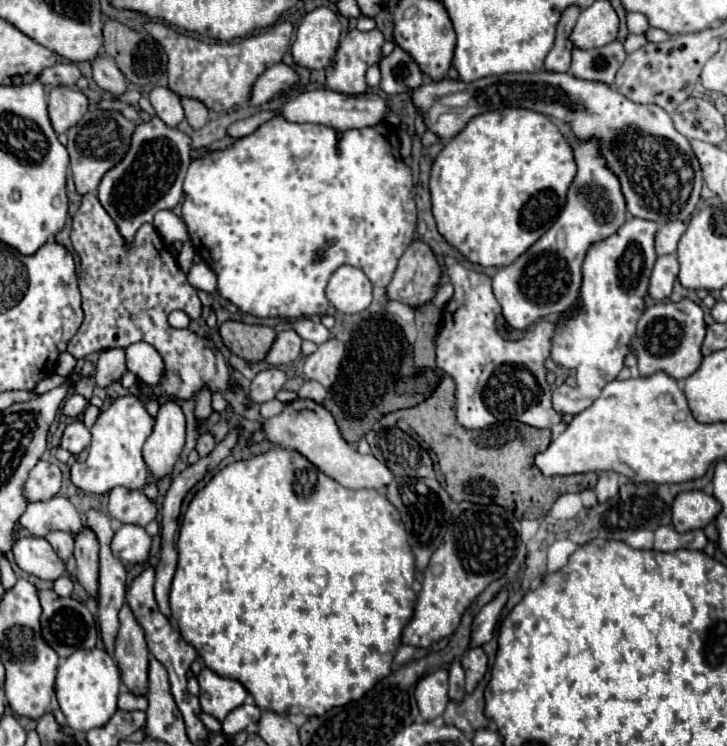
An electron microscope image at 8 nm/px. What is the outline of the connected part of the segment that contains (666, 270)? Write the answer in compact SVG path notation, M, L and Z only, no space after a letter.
M658 256L652 276L650 276L650 284L648 284L648 296L654 300L666 300L672 292L672 284L676 282L678 276L678 260L676 256Z

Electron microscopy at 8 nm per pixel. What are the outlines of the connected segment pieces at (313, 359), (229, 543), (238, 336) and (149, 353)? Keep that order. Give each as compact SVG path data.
M330 338L306 358L304 376L308 380L318 380L322 386L330 388L338 376L342 358L344 358L344 344L336 338Z
M272 448L264 454L256 454L248 460L238 460L222 468L212 476L212 480L194 494L180 526L178 536L178 568L170 590L172 620L176 622L182 638L196 648L204 664L218 672L220 676L234 678L244 684L244 688L254 696L262 710L274 714L306 714L322 716L330 708L344 706L348 702L360 700L378 680L390 674L394 652L400 646L402 630L414 614L416 594L412 590L414 582L414 554L410 550L404 522L398 510L376 490L350 490L320 472L310 460L306 460L296 450Z
M228 320L220 326L220 336L236 356L246 362L262 362L266 352L270 352L270 344L274 344L276 332L268 326L248 326Z
M136 342L126 350L126 366L132 374L136 374L146 384L156 384L162 378L164 362L154 346L146 342Z

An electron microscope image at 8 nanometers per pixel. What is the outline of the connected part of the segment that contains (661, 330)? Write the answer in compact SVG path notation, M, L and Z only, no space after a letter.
M692 300L660 302L646 308L638 320L638 332L632 342L638 354L640 376L652 376L654 372L666 372L674 380L684 380L694 374L702 362L702 340L706 334L706 322L702 308Z

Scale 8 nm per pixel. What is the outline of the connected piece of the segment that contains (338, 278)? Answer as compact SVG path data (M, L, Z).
M340 266L326 286L326 298L342 314L362 312L372 302L372 282L360 268Z

